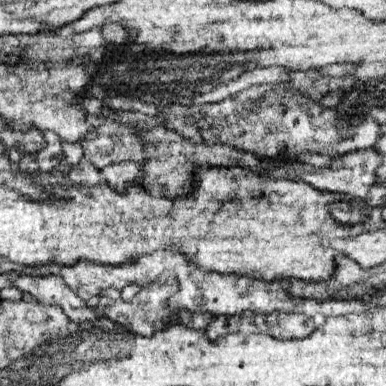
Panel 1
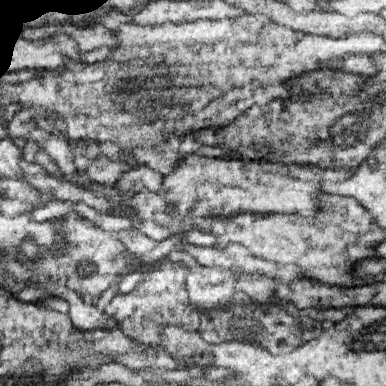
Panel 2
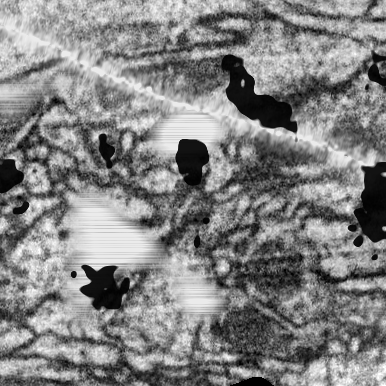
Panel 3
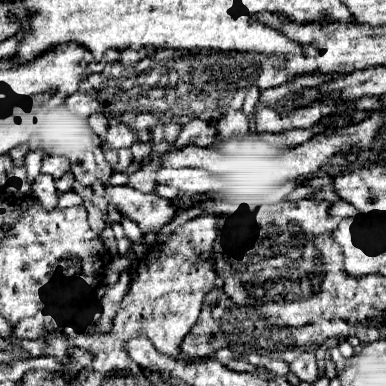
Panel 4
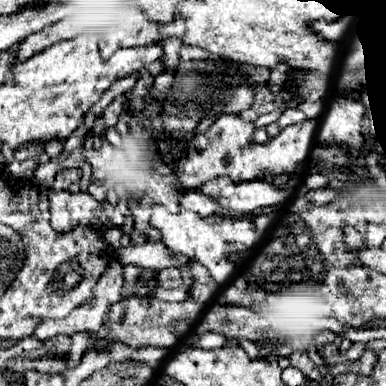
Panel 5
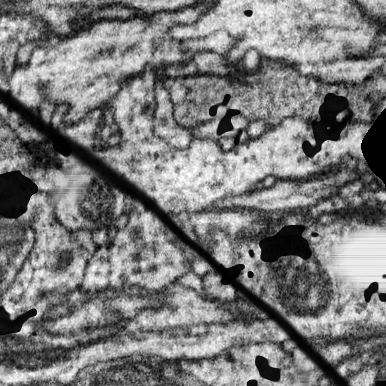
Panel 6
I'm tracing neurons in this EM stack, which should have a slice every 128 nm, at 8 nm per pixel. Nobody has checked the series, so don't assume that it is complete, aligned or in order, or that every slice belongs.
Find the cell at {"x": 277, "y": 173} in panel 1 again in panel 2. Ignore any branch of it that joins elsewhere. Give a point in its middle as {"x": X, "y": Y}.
{"x": 372, "y": 185}

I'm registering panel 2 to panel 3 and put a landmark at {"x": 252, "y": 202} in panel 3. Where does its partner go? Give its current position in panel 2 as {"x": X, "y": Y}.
{"x": 247, "y": 200}

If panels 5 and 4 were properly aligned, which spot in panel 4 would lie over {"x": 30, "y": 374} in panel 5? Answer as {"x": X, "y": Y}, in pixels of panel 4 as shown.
{"x": 21, "y": 369}

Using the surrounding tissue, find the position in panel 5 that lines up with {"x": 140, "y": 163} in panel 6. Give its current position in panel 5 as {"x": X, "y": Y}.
{"x": 163, "y": 155}

